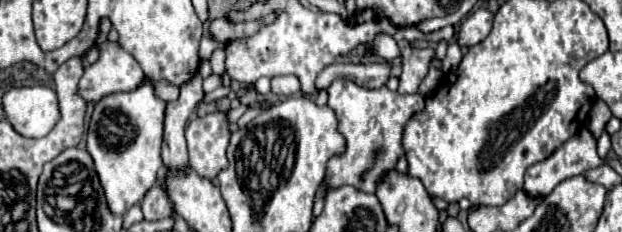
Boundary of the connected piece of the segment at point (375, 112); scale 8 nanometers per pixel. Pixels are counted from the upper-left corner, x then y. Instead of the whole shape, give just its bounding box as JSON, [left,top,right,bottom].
[313,80,425,216]

